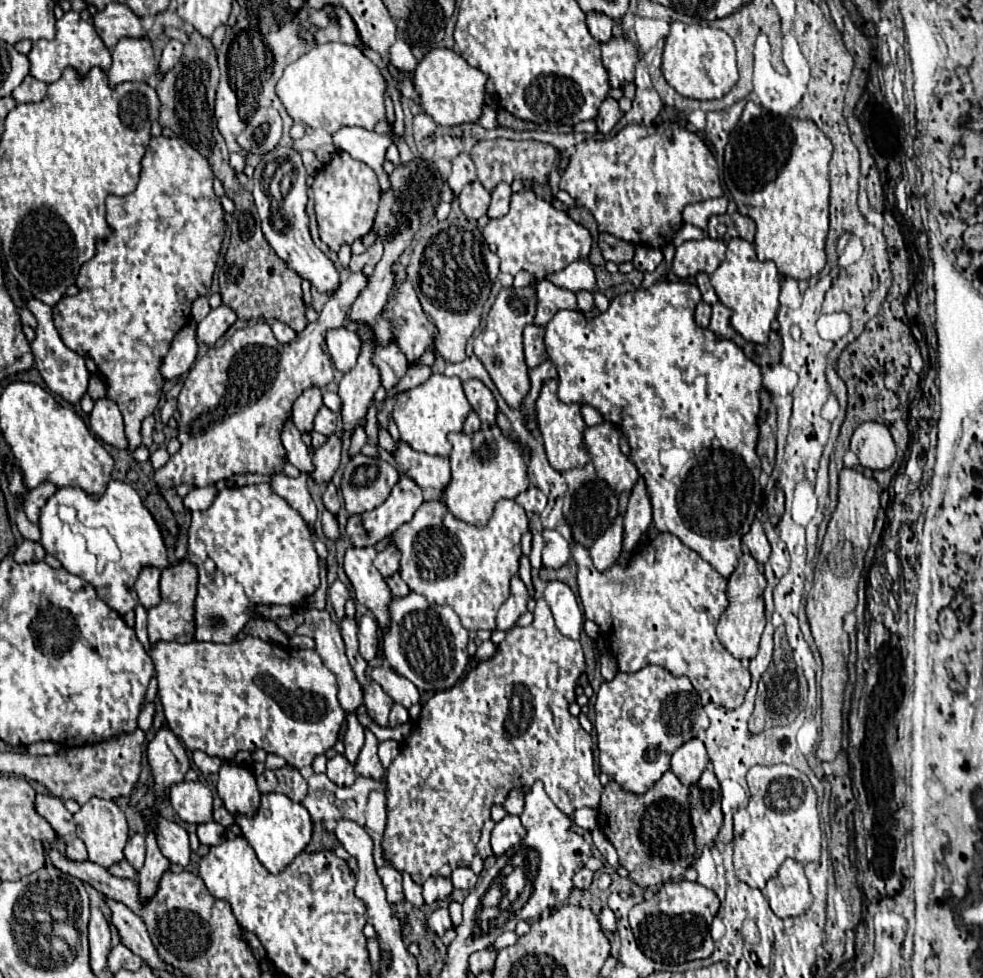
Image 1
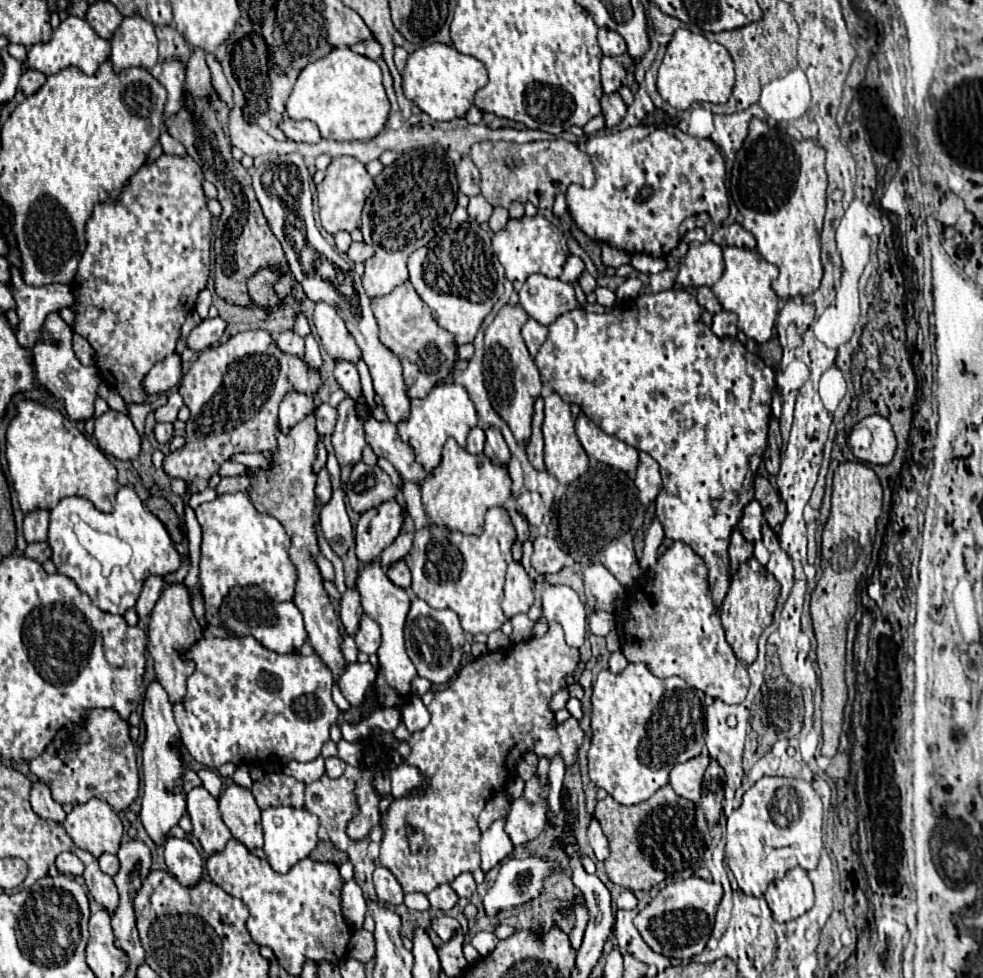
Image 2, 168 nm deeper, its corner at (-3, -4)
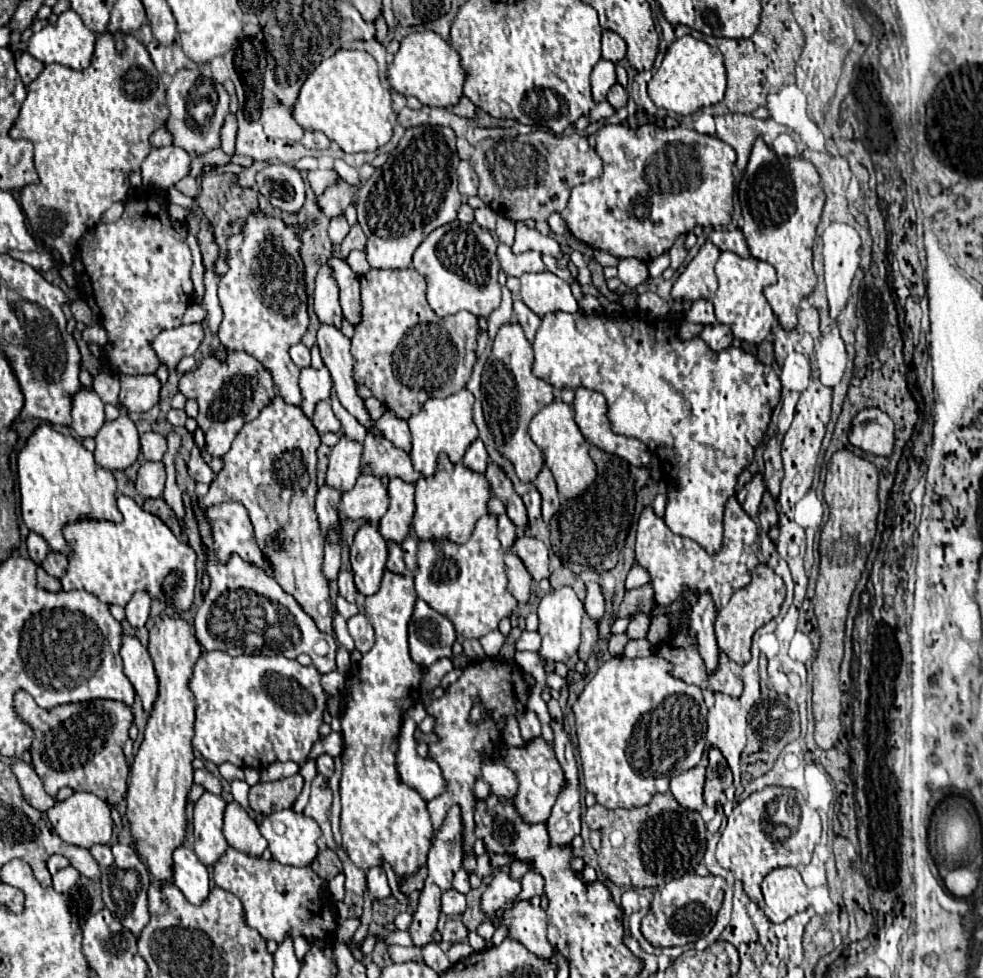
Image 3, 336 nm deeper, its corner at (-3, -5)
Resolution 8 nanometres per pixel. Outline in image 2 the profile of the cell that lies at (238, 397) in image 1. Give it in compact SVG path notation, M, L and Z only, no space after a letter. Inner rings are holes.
M248 330L232 336L224 344L216 344L200 352L196 362L192 362L190 370L180 380L180 396L184 404L190 408L192 416L186 422L186 444L184 448L168 454L162 462L162 470L170 478L184 478L192 482L192 492L202 492L206 488L208 478L218 472L218 468L236 452L274 452L276 450L276 418L278 406L286 392L306 392L316 394L322 384L318 372L310 372L302 358L284 354L276 348L274 340L266 330Z

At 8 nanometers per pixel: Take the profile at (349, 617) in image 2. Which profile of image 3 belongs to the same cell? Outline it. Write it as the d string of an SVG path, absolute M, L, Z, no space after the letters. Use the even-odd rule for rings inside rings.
M340 571L338 575L338 587L340 587L340 595L350 601L350 603L356 603L358 601L358 589L354 585L354 575L350 571Z

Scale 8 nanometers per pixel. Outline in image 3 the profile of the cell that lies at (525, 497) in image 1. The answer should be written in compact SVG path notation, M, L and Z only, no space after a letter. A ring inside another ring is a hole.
M534 489L522 496L527 515L530 519L541 517L541 495L537 489Z

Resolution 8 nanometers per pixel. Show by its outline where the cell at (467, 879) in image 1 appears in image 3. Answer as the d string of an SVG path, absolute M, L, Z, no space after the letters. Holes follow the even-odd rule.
M460 869L460 871L456 871L456 873L454 873L454 881L452 881L452 887L454 887L458 893L462 893L462 895L466 895L466 893L470 891L468 873L466 873L464 869Z

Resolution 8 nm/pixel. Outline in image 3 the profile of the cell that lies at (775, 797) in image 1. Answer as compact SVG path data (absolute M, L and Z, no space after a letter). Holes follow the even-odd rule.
M764 787L732 809L716 849L716 859L742 881L752 901L762 903L762 879L776 867L808 865L818 841L820 815L806 803L804 795L788 787Z

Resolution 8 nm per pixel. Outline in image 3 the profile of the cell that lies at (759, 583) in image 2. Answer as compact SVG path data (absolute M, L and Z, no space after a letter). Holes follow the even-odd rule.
M760 563L754 573L752 573L752 581L738 589L730 603L726 607L722 607L718 611L716 617L716 637L718 637L718 647L722 651L726 651L726 655L738 663L744 665L750 661L750 647L752 647L752 635L770 619L774 619L780 613L780 605L786 597L786 587L782 577L778 577L774 571L770 571L770 567L766 567L764 563Z

